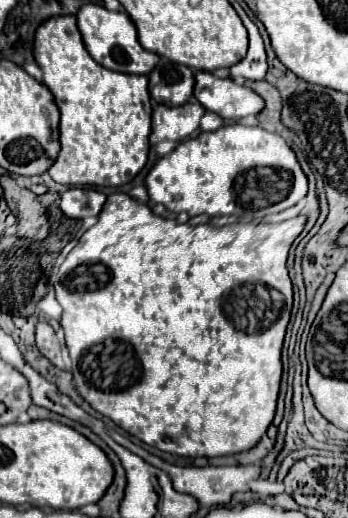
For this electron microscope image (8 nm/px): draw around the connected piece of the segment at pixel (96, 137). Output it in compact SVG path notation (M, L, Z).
M75 16L45 20L35 34L35 60L43 68L43 84L55 94L61 110L61 152L49 176L69 186L123 186L147 164L151 112L148 76L119 74L99 66L83 46Z

